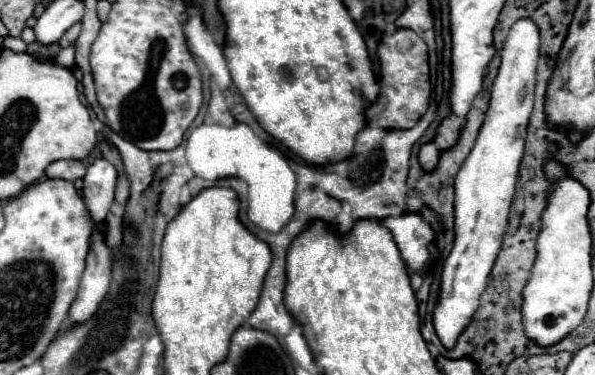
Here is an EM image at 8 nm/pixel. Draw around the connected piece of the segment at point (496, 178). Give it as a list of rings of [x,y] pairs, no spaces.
[[[520,18],[508,32],[504,48],[500,52],[502,64],[498,68],[496,80],[492,84],[492,94],[490,94],[490,106],[486,112],[486,120],[480,128],[480,134],[476,138],[476,144],[462,164],[460,172],[456,174],[456,200],[454,200],[454,248],[450,256],[444,260],[442,266],[442,278],[440,278],[440,294],[438,302],[434,308],[434,330],[442,342],[444,348],[454,348],[458,342],[462,330],[472,322],[476,310],[478,310],[478,298],[482,290],[486,288],[490,270],[494,266],[494,260],[500,252],[502,236],[506,232],[508,224],[508,212],[510,204],[514,198],[514,186],[516,186],[516,176],[518,176],[518,166],[524,154],[524,140],[526,140],[526,126],[530,120],[532,104],[534,104],[534,84],[536,84],[536,64],[540,56],[540,32],[534,20],[530,18]]]

